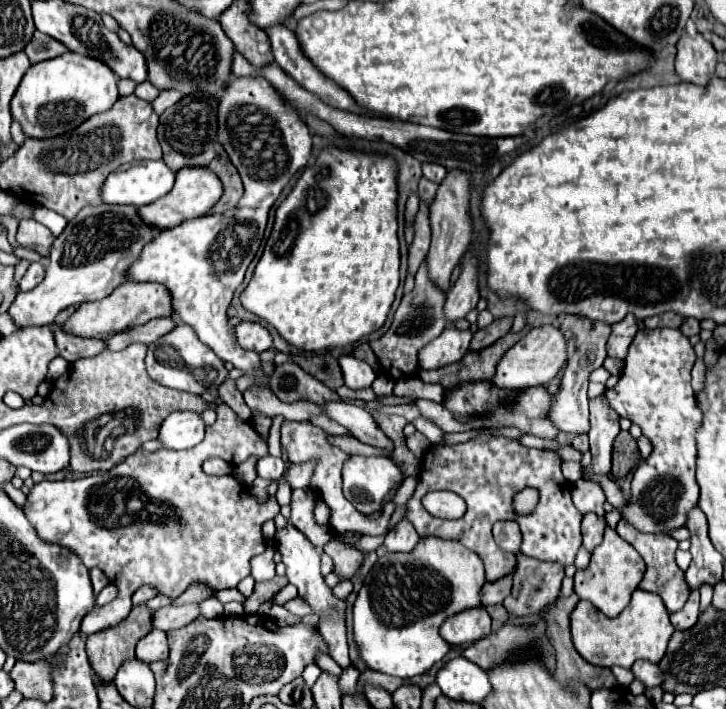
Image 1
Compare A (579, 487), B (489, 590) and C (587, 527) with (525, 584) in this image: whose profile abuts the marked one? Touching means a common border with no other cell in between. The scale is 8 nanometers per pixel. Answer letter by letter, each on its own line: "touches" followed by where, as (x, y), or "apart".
A: apart
B: touches (510, 590)
C: apart

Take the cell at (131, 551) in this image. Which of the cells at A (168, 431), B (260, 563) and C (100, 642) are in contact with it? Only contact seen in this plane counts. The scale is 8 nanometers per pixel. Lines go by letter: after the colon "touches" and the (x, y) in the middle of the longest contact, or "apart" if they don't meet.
A: touches (187, 449)
B: touches (254, 556)
C: touches (112, 625)

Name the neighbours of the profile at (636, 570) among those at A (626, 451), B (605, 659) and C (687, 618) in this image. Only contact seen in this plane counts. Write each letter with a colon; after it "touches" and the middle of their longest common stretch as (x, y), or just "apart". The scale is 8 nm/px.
A: apart
B: touches (602, 611)
C: apart

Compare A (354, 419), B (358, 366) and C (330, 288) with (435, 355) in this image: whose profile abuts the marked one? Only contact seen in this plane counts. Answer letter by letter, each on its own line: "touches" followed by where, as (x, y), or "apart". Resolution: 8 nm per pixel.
A: apart
B: apart
C: apart

